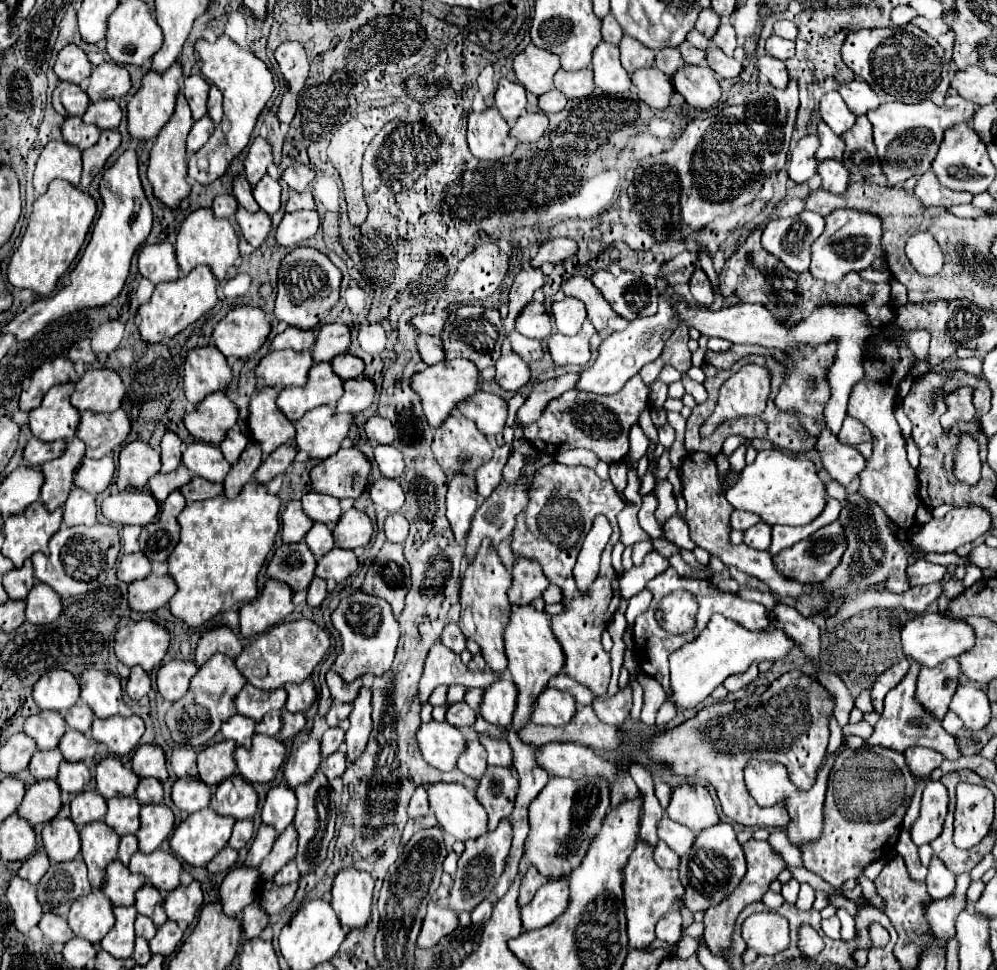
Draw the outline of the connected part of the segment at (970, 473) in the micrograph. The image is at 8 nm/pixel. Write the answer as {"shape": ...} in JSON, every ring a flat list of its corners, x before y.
{"shape":[[959,433,959,443,953,455,953,475,965,485,975,485,981,479,979,443,969,433]]}

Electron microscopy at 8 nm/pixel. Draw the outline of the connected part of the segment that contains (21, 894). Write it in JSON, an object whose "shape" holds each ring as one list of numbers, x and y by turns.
{"shape":[[15,877,7,889,7,901,15,913,15,919,13,919,15,927,21,933,27,933,31,927,35,927,39,923,43,911,39,907,37,895,35,895,35,885]]}

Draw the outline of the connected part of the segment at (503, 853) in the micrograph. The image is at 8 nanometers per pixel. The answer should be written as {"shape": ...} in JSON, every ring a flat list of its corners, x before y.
{"shape":[[501,819,499,827,495,831,485,833,479,839,471,839,465,843,465,851,459,857,459,869,457,869,455,885,451,889,451,899,449,899,449,907,453,911,457,911,457,913,473,911,483,899,487,899,491,895,491,887,495,887,499,875,505,869,505,859,511,849,511,839,513,839,511,823,509,823,509,819]]}

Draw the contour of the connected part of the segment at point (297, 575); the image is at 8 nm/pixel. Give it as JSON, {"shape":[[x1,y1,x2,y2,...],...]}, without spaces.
{"shape":[[303,541,283,543,275,549,267,565,267,575,275,581,287,583,293,591,299,591,309,587,315,575,315,567,317,561]]}

